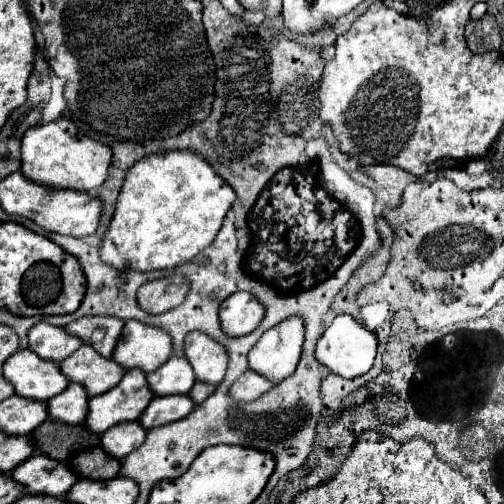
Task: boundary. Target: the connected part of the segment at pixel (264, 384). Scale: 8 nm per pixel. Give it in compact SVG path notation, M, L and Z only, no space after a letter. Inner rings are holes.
M247 369L247 371L235 381L235 385L231 387L231 397L235 397L237 401L255 401L257 397L261 397L261 395L263 395L265 391L269 391L271 387L273 387L273 383L271 383L267 377L255 373L255 371L251 371L251 369Z

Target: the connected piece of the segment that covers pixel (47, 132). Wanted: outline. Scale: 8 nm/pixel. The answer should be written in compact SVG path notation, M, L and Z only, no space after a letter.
M59 117L45 125L29 127L23 135L21 153L23 153L21 171L25 177L43 185L77 189L87 193L103 185L103 181L107 179L107 171L111 167L111 157L113 157L113 151L109 145L79 133L77 125L67 117Z

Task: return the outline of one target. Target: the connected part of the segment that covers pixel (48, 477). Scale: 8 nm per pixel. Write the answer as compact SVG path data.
M43 453L29 457L15 471L13 479L25 485L25 493L45 493L53 497L63 497L67 489L79 479L79 475L65 461L51 461Z

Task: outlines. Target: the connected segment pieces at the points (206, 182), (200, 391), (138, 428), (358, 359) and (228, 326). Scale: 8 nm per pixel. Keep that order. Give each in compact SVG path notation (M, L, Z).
M159 151L139 159L127 173L117 211L99 255L117 269L155 271L191 261L215 239L235 191L195 151Z
M195 383L193 385L193 389L189 391L189 395L191 395L191 399L195 401L195 403L201 403L201 401L205 401L213 391L217 389L217 385L203 385L203 383Z
M123 421L107 429L107 433L103 433L101 443L109 455L123 459L125 455L141 447L145 437L147 437L147 429L143 429L141 421Z
M343 313L343 315L337 315L333 319L333 323L325 329L323 337L317 343L315 353L317 353L317 359L329 371L333 371L341 377L353 379L353 377L367 373L373 367L375 355L377 355L377 335L375 335L375 331L371 331L363 323L359 323L355 317Z
M233 293L221 303L221 327L227 335L239 337L251 333L265 317L263 303L251 293Z

